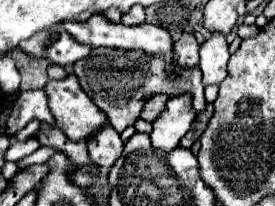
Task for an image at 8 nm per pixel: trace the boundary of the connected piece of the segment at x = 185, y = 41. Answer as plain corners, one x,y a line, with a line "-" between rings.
182,34
176,42
174,42
174,50
176,50
176,60
182,68
194,66
198,64
198,42
194,38
194,34

